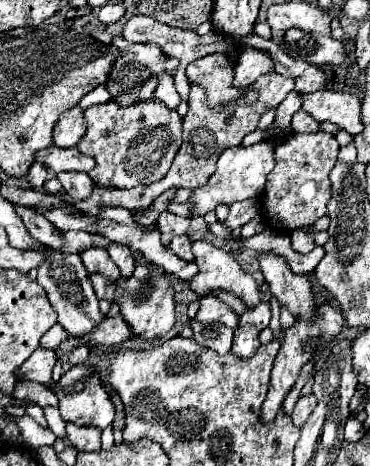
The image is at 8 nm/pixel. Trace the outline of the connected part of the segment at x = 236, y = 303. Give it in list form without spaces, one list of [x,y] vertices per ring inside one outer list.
[[[212,290],[210,294],[212,294],[212,296],[216,296],[216,298],[220,298],[222,302],[226,302],[226,306],[230,306],[238,316],[240,316],[240,314],[244,314],[244,312],[248,310],[248,304],[246,304],[242,298],[234,296],[234,294],[226,292],[226,290]]]

